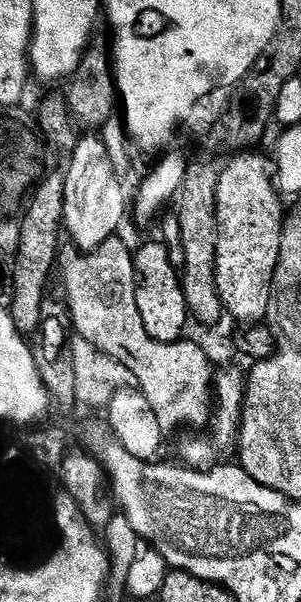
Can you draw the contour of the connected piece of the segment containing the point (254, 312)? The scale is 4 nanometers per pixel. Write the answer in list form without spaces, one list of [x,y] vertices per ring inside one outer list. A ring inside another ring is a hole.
[[[238,153],[226,163],[226,168],[218,171],[216,185],[216,225],[218,244],[216,245],[216,285],[222,302],[223,312],[230,315],[238,325],[258,325],[268,313],[270,282],[280,257],[280,237],[282,236],[283,200],[274,190],[271,168],[258,153]]]

